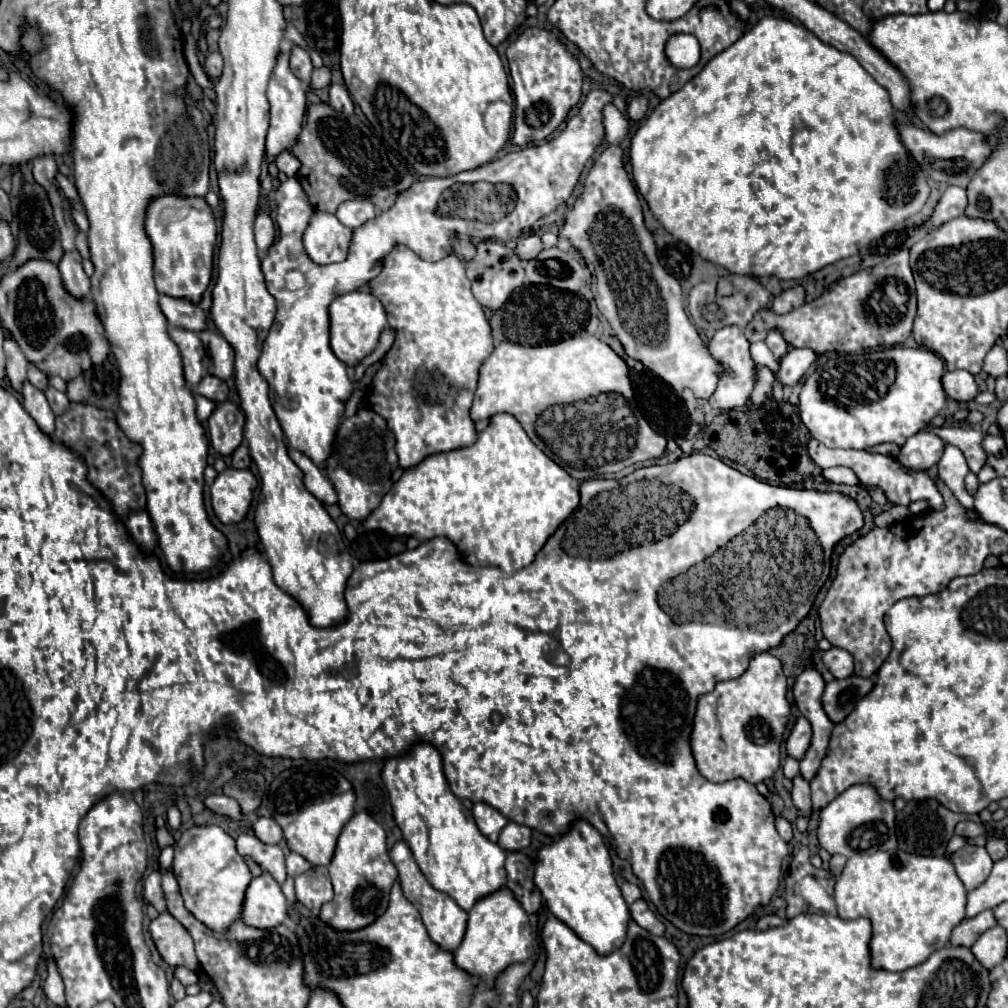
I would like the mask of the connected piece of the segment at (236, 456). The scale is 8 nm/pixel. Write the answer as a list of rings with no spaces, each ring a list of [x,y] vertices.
[[[242,442],[234,454],[232,454],[232,466],[234,468],[248,468],[250,466],[250,452],[248,452],[248,444]]]

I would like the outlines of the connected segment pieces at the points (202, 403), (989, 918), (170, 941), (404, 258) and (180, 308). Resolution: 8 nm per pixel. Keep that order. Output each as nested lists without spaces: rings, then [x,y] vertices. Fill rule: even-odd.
[[[196,394],[196,414],[198,414],[198,420],[200,422],[204,422],[214,412],[214,408],[216,408],[216,404],[212,400]]]
[[[984,910],[974,918],[964,918],[954,930],[952,930],[952,938],[950,944],[952,946],[972,946],[976,942],[976,938],[986,932],[988,928],[994,928],[998,922],[994,918],[992,910]]]
[[[168,912],[160,914],[150,924],[150,934],[160,956],[170,966],[186,966],[190,970],[198,970],[198,958],[194,952],[194,940],[188,930]]]
[[[400,244],[386,256],[382,272],[370,282],[370,290],[376,298],[380,298],[388,314],[388,324],[396,328],[396,340],[390,352],[384,356],[384,366],[374,376],[368,402],[376,414],[388,420],[388,428],[396,436],[400,466],[410,468],[422,462],[428,454],[472,446],[478,434],[474,420],[470,418],[470,406],[478,386],[478,370],[482,362],[492,354],[494,340],[488,318],[470,292],[464,262],[454,254],[438,262],[426,262],[416,256],[408,246]],[[420,370],[432,370],[432,374],[436,374],[436,382],[440,382],[440,402],[436,402],[436,406],[428,406],[428,400],[420,402],[420,398],[412,398],[412,382],[420,378]]]
[[[160,296],[160,308],[164,316],[168,318],[170,326],[200,332],[206,328],[206,314],[200,306],[184,300],[184,298],[170,298],[170,296]]]

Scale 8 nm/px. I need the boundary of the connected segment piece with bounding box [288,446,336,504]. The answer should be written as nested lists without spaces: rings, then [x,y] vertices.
[[[288,446],[288,452],[290,452],[290,458],[294,460],[294,464],[302,470],[304,474],[304,486],[324,504],[336,504],[336,492],[334,492],[334,486],[328,482],[328,478],[320,472],[320,468],[310,460],[306,458],[302,452],[294,450]]]

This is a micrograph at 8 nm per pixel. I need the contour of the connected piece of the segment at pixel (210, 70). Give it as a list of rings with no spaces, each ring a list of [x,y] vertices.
[[[214,52],[214,54],[208,54],[208,56],[206,56],[204,70],[206,70],[206,74],[210,76],[210,80],[212,80],[212,82],[216,82],[216,80],[220,78],[220,74],[222,74],[222,66],[224,66],[224,62],[222,62],[222,56],[220,56],[218,52]]]

